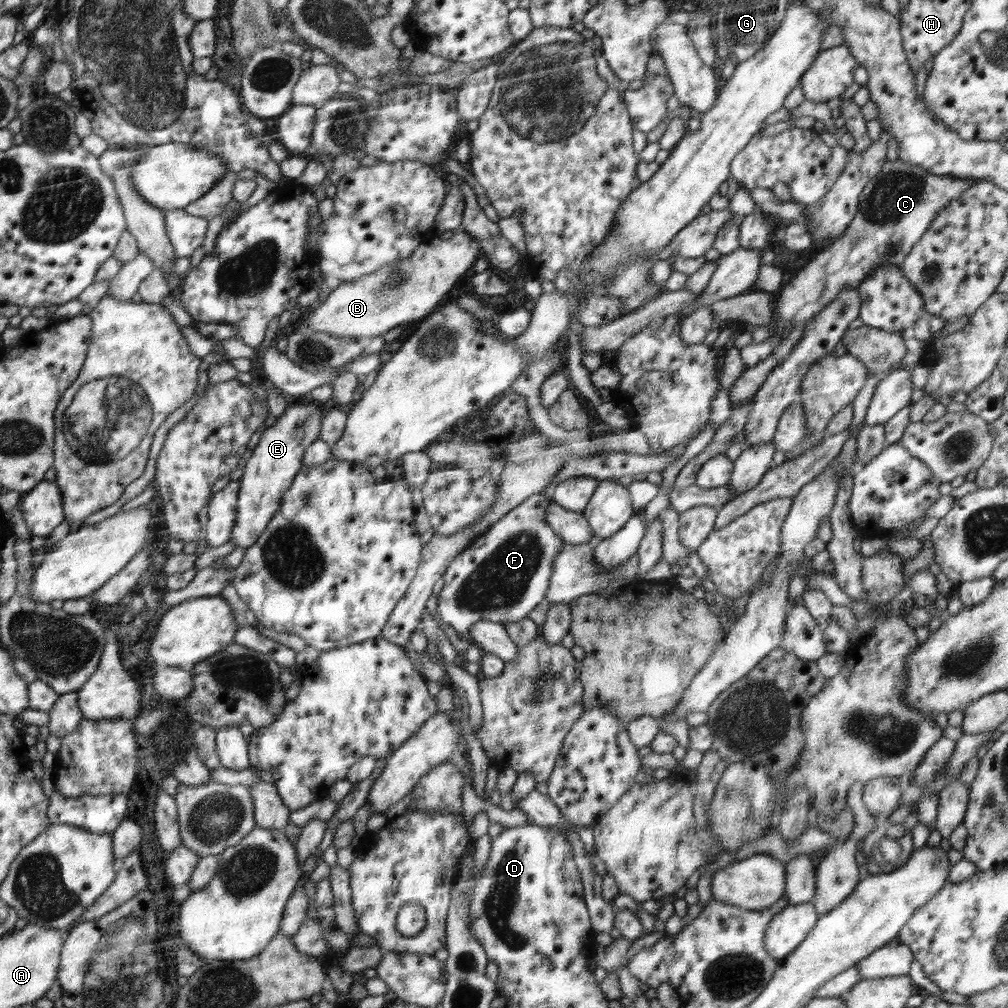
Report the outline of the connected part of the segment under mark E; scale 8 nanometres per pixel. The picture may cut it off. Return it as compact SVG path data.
M296 400L290 401L289 407L282 417L276 420L276 424L272 427L266 428L266 431L260 432L253 445L254 451L252 457L245 464L243 469L244 474L238 481L241 484L240 500L237 506L236 525L233 526L232 539L235 548L248 549L252 546L269 526L269 522L276 516L278 509L281 509L281 502L284 500L285 494L289 491L290 486L296 480L296 476L301 472L304 465L305 452L314 441L320 438L320 422L322 421L322 412L318 406L314 404L298 404L297 401L310 401L310 400Z

